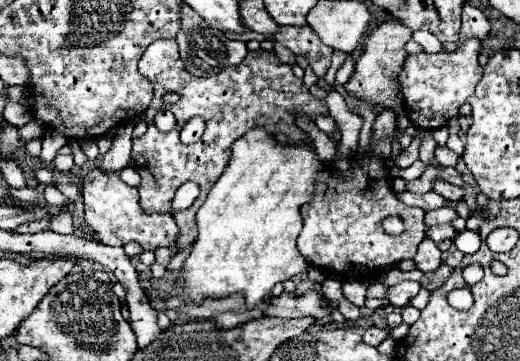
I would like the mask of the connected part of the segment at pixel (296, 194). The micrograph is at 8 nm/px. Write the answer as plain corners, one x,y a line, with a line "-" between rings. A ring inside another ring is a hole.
249,130
245,136
241,136
233,144
233,154
229,160
227,170
223,176
215,182
215,186
209,190
207,200
197,212
197,228
199,236
193,242
191,254
187,256
181,276
171,292
159,292
149,290
149,300
155,310
175,310
177,312
177,324
193,322
191,316
187,316
181,308
185,304
201,304
207,298
225,298
229,294
243,292
247,310
245,312
223,312
213,318
207,318
217,328
231,330
235,326
241,326
245,322
257,320
263,316
263,310
259,308
265,300
265,296
273,290
277,282
285,282
293,278
295,274
307,272
309,266
301,252
297,250
297,236
303,228
303,220
299,214
299,208
309,202
313,194
313,178
317,176
317,166
323,166
323,162
317,158
317,154
309,146
281,146
273,140
271,134
265,130

